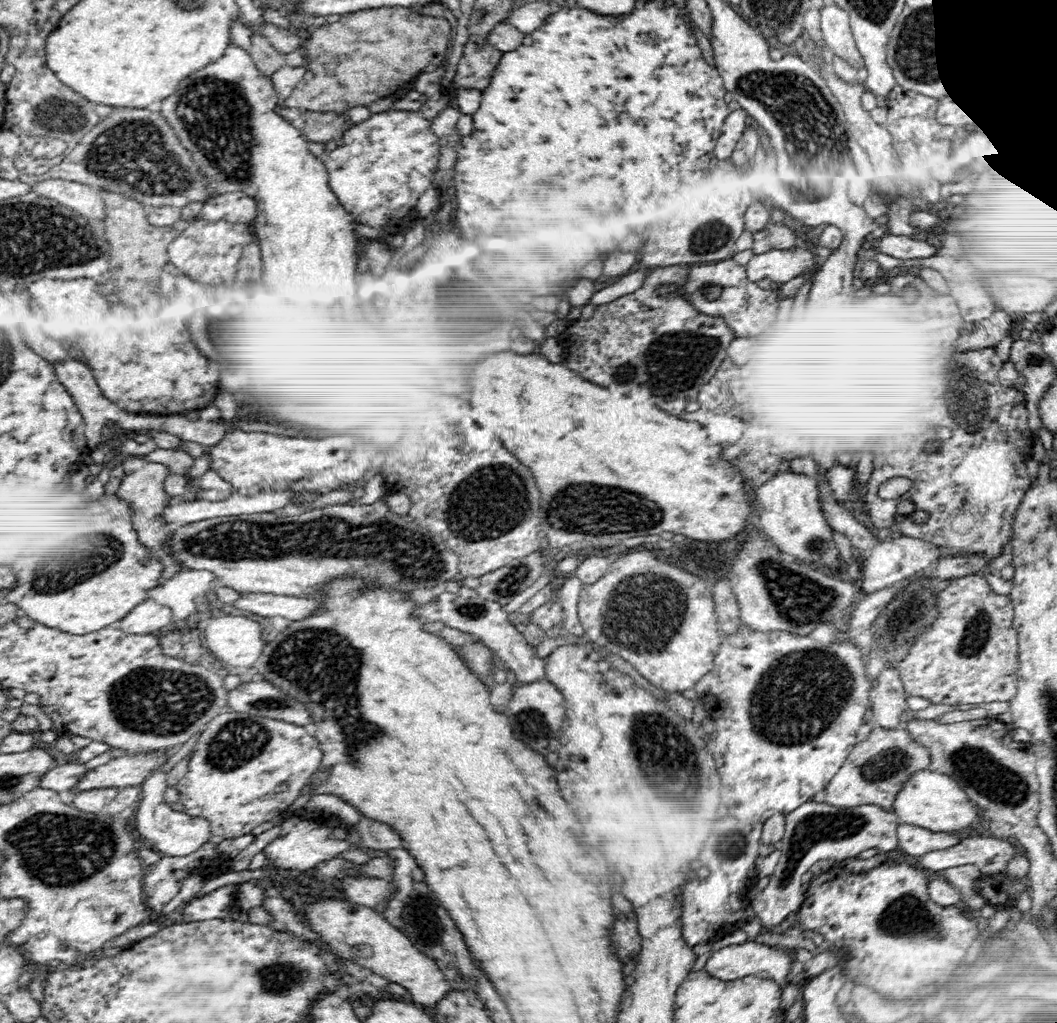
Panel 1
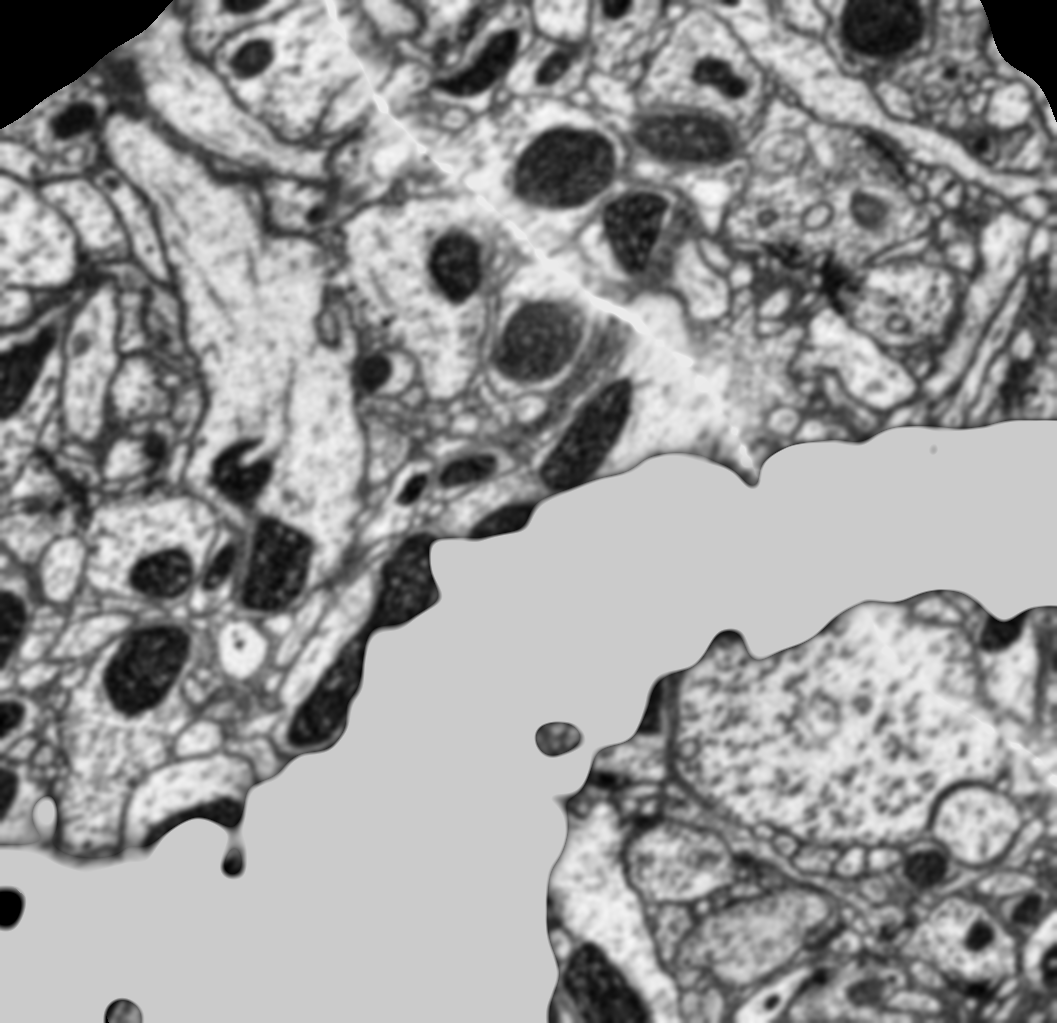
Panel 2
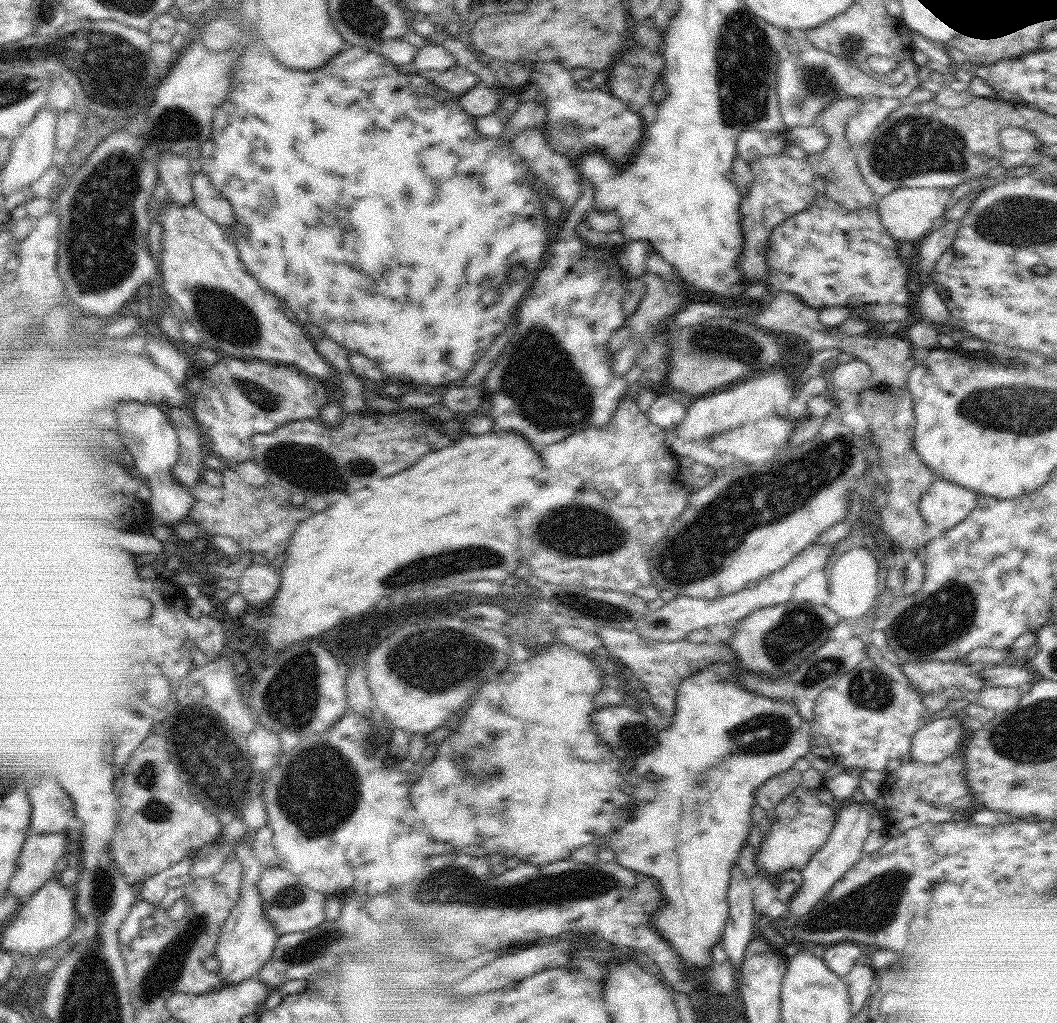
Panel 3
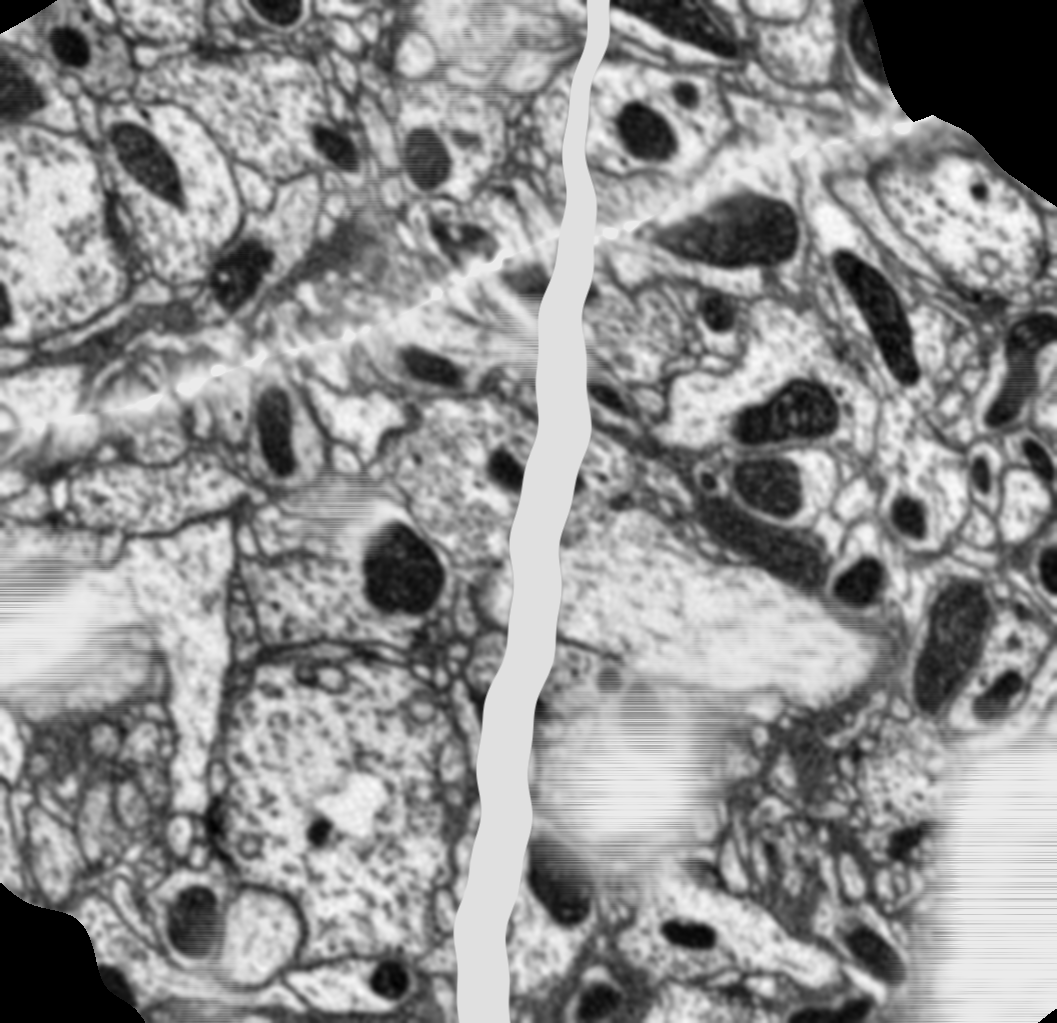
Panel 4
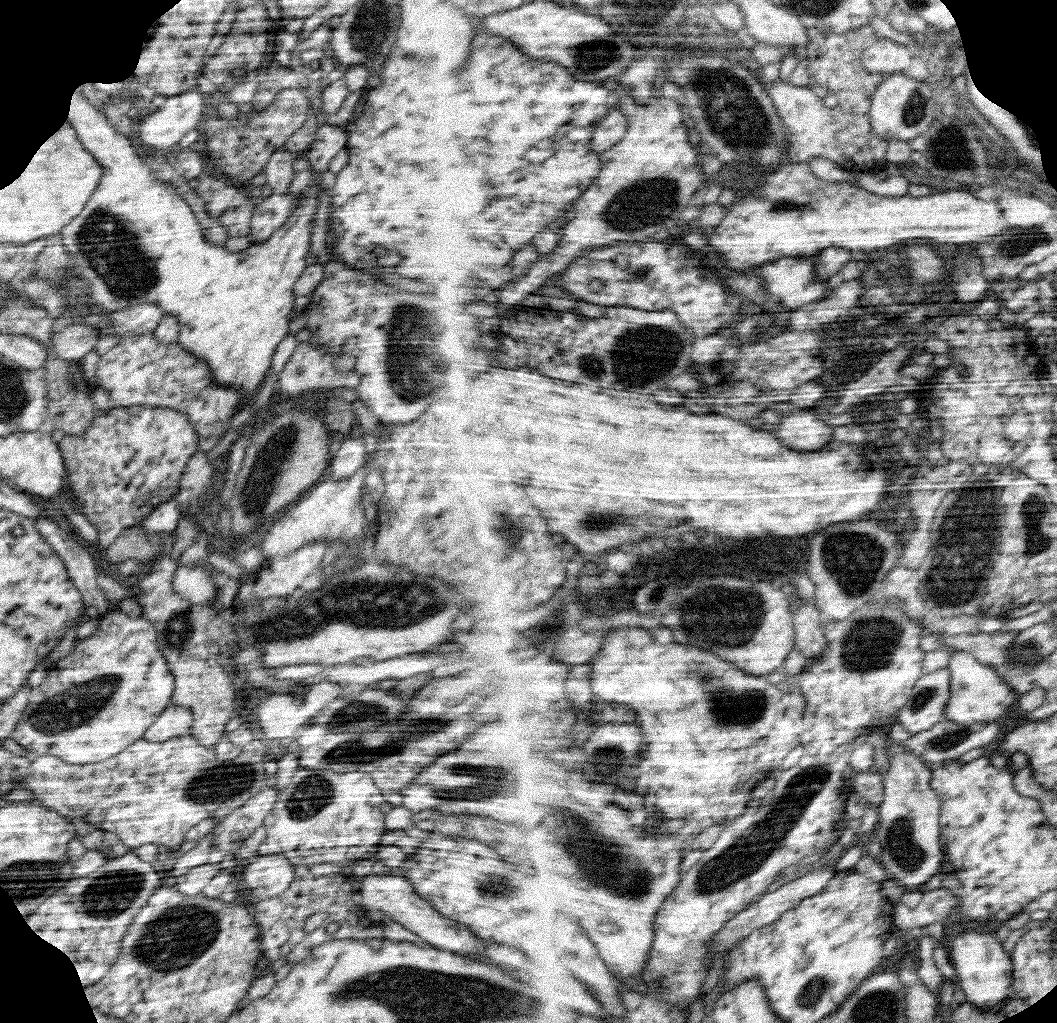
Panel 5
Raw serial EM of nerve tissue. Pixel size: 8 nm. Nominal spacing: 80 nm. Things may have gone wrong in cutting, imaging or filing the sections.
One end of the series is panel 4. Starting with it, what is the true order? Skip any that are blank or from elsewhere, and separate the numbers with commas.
4, 5, 3, 2, 1

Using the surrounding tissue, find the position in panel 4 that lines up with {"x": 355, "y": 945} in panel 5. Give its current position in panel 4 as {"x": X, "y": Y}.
{"x": 528, "y": 2}

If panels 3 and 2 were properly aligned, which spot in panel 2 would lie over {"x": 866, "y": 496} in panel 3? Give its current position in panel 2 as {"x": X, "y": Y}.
{"x": 272, "y": 706}

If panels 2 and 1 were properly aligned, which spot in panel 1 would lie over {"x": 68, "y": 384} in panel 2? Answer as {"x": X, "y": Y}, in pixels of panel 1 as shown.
{"x": 318, "y": 933}

